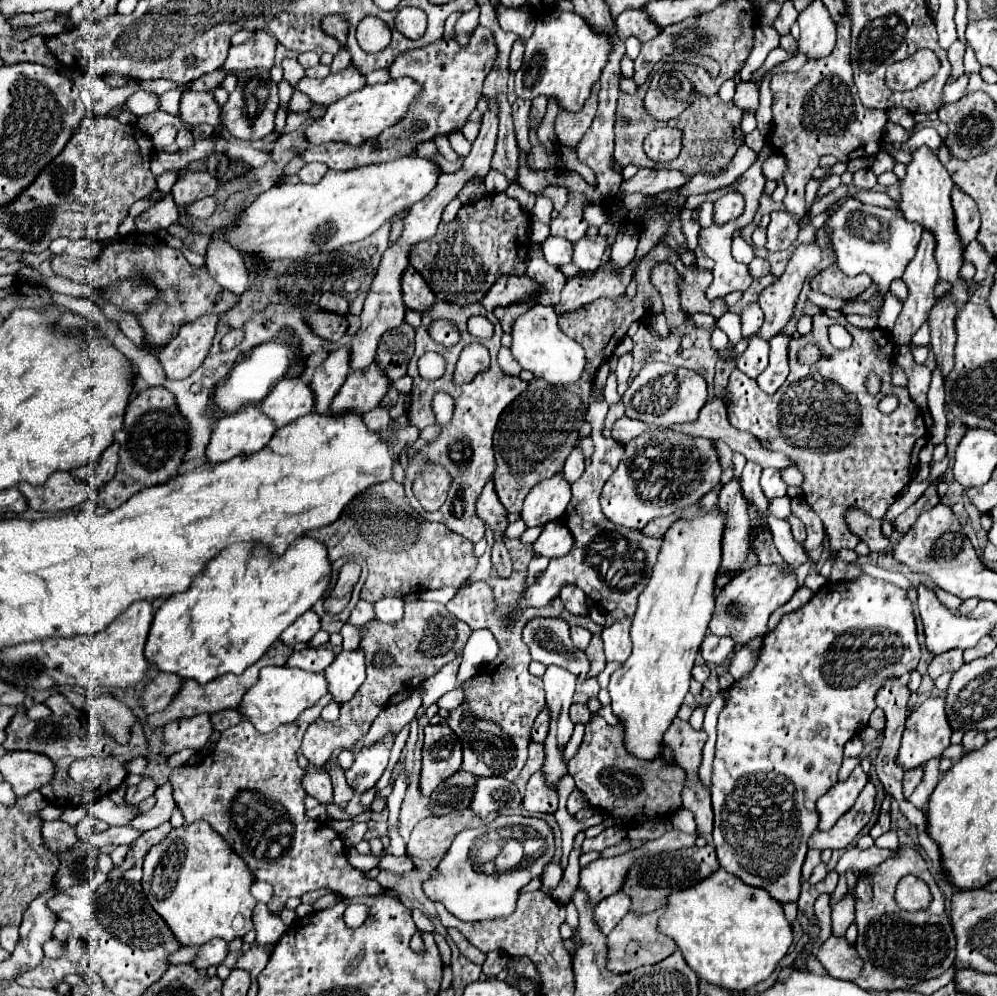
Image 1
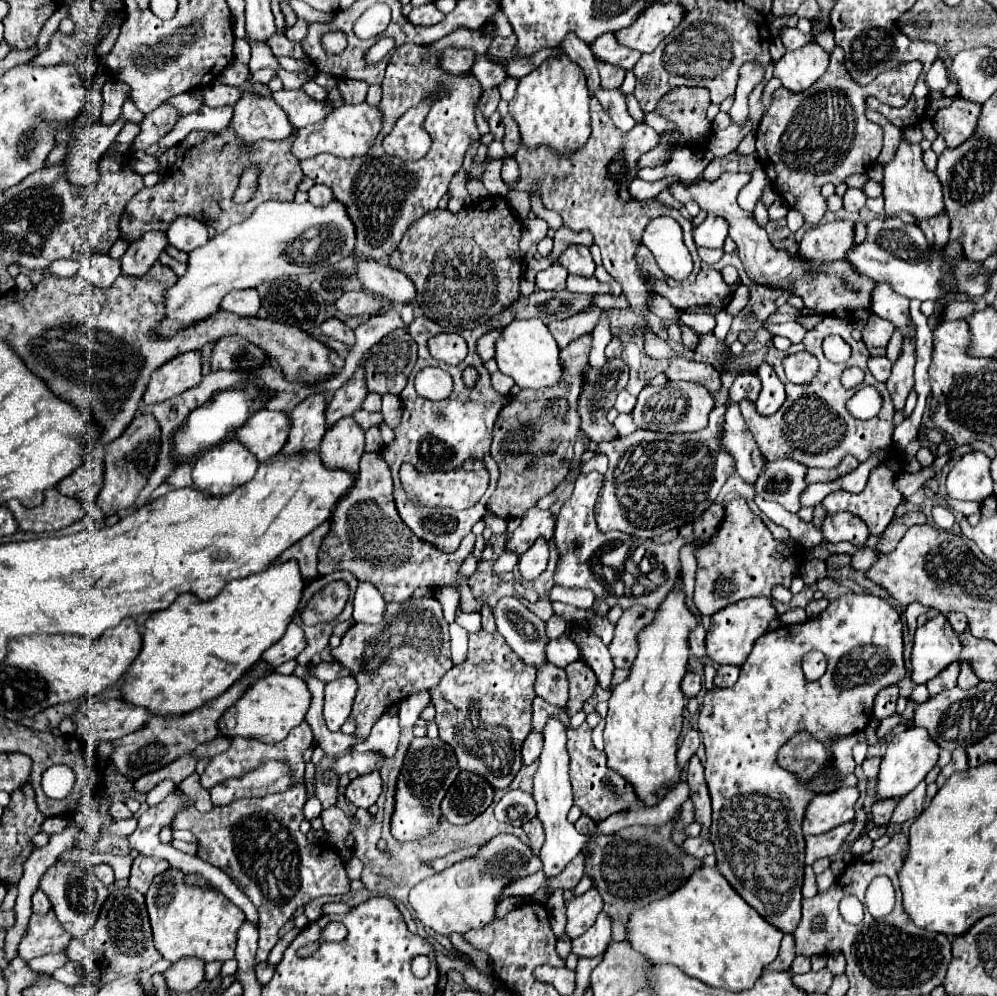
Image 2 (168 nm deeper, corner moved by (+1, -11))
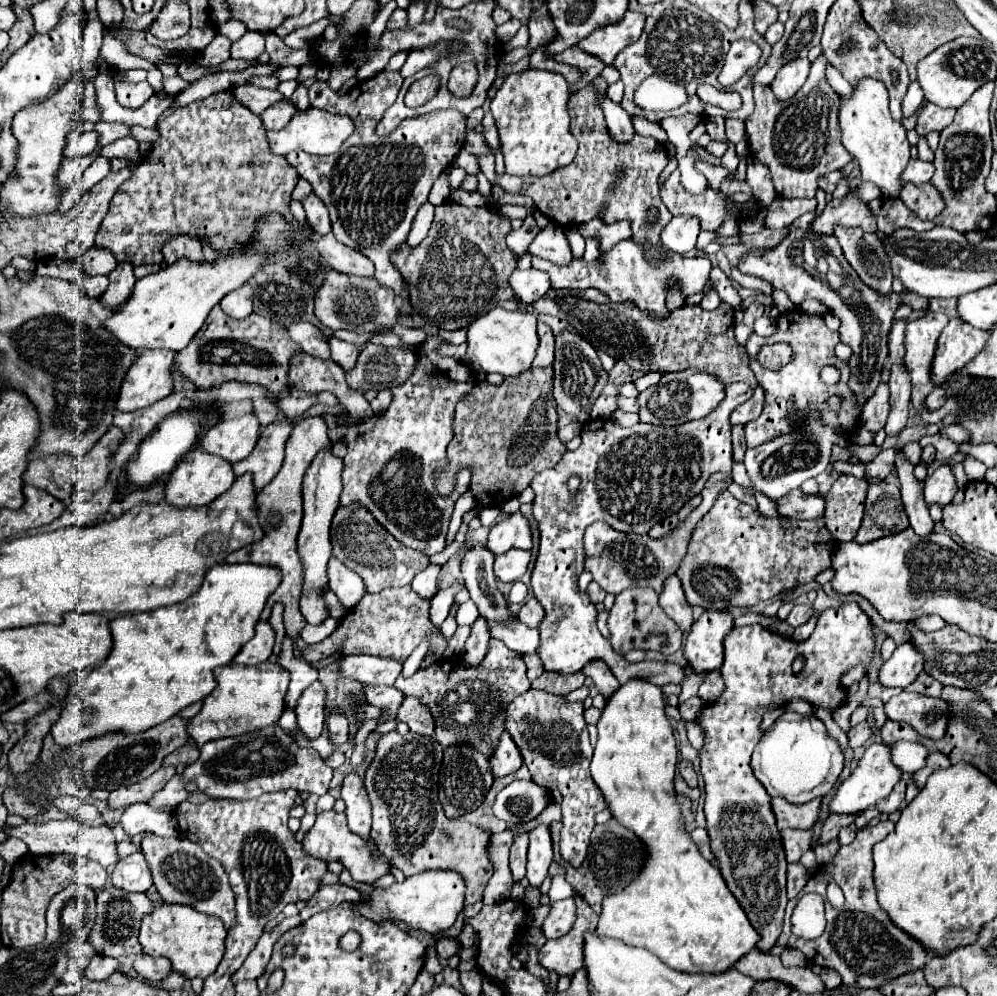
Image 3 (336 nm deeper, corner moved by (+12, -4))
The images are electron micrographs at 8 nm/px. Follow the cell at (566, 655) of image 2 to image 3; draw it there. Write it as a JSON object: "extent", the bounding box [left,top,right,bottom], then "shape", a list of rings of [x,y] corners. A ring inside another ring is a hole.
{"extent":[490,623,540,655],"shape":[[[506,623],[504,627],[492,627],[490,635],[496,639],[502,639],[512,651],[518,651],[522,655],[534,654],[540,647],[540,631],[530,629],[524,623]]]}

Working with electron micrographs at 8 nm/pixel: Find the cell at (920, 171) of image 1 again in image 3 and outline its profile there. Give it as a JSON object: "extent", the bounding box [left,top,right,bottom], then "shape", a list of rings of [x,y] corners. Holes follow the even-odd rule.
{"extent":[840,79,910,199],"shape":[[[862,79],[854,87],[850,99],[842,97],[840,105],[840,127],[844,147],[860,161],[862,181],[874,183],[884,197],[896,199],[904,189],[902,173],[910,159],[910,143],[906,139],[906,129],[900,121],[894,121],[888,111],[888,93],[882,81]]]}

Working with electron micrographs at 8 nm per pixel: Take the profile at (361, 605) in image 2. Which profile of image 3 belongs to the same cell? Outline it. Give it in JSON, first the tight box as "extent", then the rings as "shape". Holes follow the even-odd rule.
{"extent":[328,557,366,609],"shape":[[[334,557],[328,563],[328,583],[330,583],[330,589],[336,593],[336,597],[340,599],[340,603],[346,609],[356,607],[356,603],[360,603],[360,599],[366,595],[362,577],[356,575],[352,569],[344,567]]]}

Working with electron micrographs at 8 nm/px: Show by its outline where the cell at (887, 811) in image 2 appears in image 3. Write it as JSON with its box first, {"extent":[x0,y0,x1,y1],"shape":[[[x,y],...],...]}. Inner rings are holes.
{"extent":[820,813,858,843],"shape":[[[834,813],[834,815],[830,815],[828,821],[824,823],[824,831],[822,831],[822,835],[820,835],[820,843],[834,841],[834,839],[838,837],[840,829],[852,825],[852,823],[856,821],[856,817],[858,817],[858,813],[848,813],[848,815],[836,815],[836,813]]]}

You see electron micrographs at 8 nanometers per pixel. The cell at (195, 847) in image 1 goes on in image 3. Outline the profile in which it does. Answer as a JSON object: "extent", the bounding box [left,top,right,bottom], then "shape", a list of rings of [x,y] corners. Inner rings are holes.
{"extent":[140,901,226,979],"shape":[[[154,901],[152,913],[148,913],[140,925],[142,951],[152,957],[160,955],[168,957],[172,961],[174,971],[184,973],[188,979],[194,977],[204,979],[206,975],[212,975],[212,971],[216,971],[224,955],[224,939],[226,939],[224,923],[218,917],[204,915],[190,905]]]}

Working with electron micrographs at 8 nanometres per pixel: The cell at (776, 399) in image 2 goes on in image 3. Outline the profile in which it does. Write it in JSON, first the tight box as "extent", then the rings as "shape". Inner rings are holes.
{"extent":[730,385,764,425],"shape":[[[758,385],[754,389],[754,395],[746,403],[742,403],[740,407],[736,407],[736,411],[732,411],[730,423],[732,425],[744,425],[744,423],[756,419],[760,415],[762,407],[764,407],[764,389]]]}

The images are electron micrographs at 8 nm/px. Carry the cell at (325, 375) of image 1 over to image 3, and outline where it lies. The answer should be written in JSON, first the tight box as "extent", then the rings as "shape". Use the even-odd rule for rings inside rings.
{"extent":[234,413,294,491],"shape":[[[280,413],[276,421],[272,421],[270,425],[266,425],[266,429],[260,431],[260,439],[254,451],[244,461],[234,463],[234,473],[238,477],[244,473],[252,473],[254,487],[256,491],[260,491],[280,471],[282,461],[284,461],[284,447],[292,429],[294,425],[290,417]]]}

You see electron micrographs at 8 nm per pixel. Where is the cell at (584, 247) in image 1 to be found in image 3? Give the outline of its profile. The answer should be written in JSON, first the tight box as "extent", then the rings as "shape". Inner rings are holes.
{"extent":[528,223,574,265],"shape":[[[550,223],[544,231],[540,231],[536,235],[536,239],[530,243],[528,253],[548,259],[556,265],[568,265],[574,259],[574,255],[570,251],[570,243],[558,223]]]}

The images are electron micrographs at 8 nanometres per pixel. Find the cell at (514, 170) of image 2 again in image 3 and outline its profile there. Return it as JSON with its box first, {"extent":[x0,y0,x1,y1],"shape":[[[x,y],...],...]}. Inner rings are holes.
{"extent":[463,129,491,155],"shape":[[[468,129],[466,134],[463,147],[466,151],[475,155],[487,154],[491,151],[482,134],[475,132],[473,129]]]}

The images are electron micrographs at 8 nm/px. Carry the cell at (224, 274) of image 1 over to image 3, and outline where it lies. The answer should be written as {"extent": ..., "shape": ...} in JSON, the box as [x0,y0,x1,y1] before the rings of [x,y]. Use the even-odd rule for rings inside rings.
{"extent":[220,285,252,319],"shape":[[[242,285],[240,289],[230,291],[220,301],[220,307],[232,319],[244,319],[244,317],[248,317],[252,313],[252,287],[250,285]]]}

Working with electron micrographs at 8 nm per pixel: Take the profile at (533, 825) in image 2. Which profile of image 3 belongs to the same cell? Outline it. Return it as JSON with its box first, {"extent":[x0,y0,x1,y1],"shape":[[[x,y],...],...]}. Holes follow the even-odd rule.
{"extent":[510,833,528,881],"shape":[[[516,833],[510,849],[510,869],[516,881],[522,881],[526,875],[526,851],[528,851],[528,833]]]}

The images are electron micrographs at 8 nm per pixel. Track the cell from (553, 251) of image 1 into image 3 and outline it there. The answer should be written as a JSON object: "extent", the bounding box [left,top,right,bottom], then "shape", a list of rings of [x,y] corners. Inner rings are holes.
{"extent":[510,267,550,305],"shape":[[[532,267],[526,269],[526,271],[516,269],[510,277],[510,285],[512,285],[514,293],[524,303],[530,305],[550,289],[550,277],[544,271],[538,271],[538,269],[532,269]]]}

